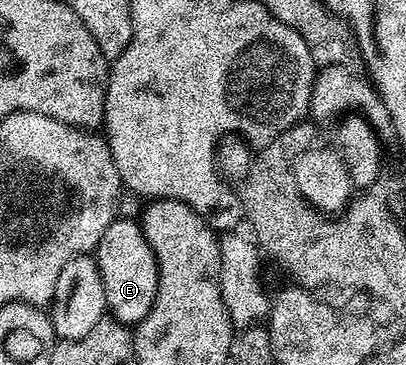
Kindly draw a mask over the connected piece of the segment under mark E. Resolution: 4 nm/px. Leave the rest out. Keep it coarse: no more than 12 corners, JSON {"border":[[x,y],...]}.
{"border":[[115,219],[95,256],[106,310],[135,327],[157,294],[136,220]]}

